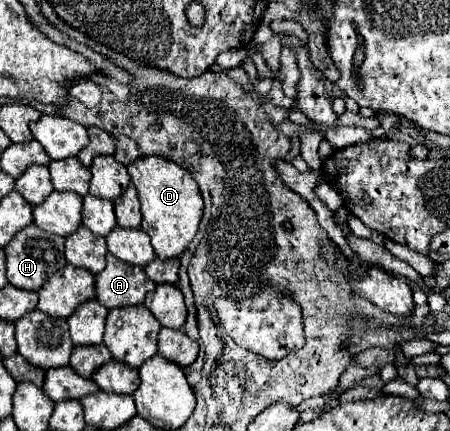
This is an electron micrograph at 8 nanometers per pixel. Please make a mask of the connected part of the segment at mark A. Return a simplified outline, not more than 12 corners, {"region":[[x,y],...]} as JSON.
{"region":[[107,254],[95,276],[107,310],[143,304],[157,288],[139,266]]}

